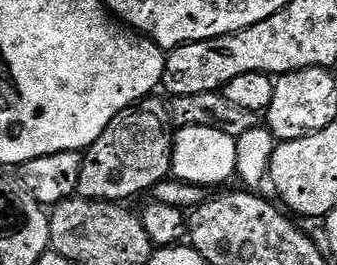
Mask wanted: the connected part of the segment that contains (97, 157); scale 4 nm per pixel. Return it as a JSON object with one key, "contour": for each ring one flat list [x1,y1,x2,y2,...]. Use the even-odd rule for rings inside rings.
{"contour":[[147,97,124,109,112,117,108,129,100,133,100,137,92,146,87,147,82,155,80,165,80,181,77,194,83,199,100,199,103,201,130,201,133,195,142,195,145,191,153,192,158,184,171,174,172,153,176,128,170,122,170,109,158,97]]}

